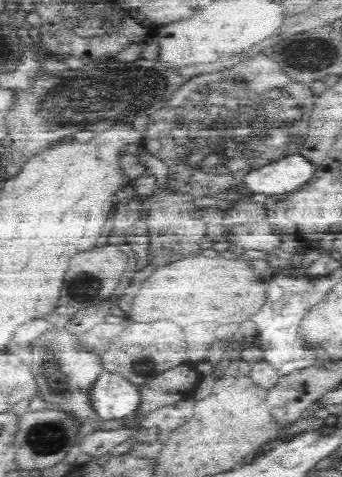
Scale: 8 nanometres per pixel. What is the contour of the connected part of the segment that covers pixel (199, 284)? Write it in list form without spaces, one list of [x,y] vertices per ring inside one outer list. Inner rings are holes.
[[[191,255],[191,259],[177,259],[177,261],[170,261],[169,265],[165,265],[165,267],[159,267],[157,271],[153,271],[145,281],[143,281],[143,285],[139,287],[139,291],[137,291],[137,295],[133,297],[133,303],[131,303],[131,311],[129,311],[129,317],[122,318],[119,316],[114,316],[112,314],[109,314],[104,317],[104,320],[102,323],[107,323],[107,325],[113,325],[113,327],[117,327],[117,335],[113,337],[113,339],[109,339],[109,351],[113,349],[113,345],[115,345],[115,339],[131,325],[131,323],[153,323],[153,321],[165,321],[165,323],[173,323],[173,327],[177,327],[177,331],[181,331],[181,339],[185,339],[185,355],[187,355],[187,360],[191,361],[183,361],[181,365],[185,367],[191,367],[195,373],[197,373],[197,381],[189,387],[189,385],[185,385],[185,377],[181,375],[179,377],[179,395],[189,395],[189,397],[183,397],[183,399],[186,398],[193,398],[195,401],[203,399],[203,397],[206,397],[211,393],[212,385],[217,379],[219,379],[221,376],[240,376],[240,373],[244,373],[243,376],[250,376],[249,373],[252,371],[252,367],[249,367],[253,365],[256,362],[259,362],[263,358],[263,352],[257,352],[257,347],[259,347],[259,340],[257,336],[257,323],[255,321],[251,321],[251,317],[253,317],[253,313],[259,309],[259,303],[261,303],[261,299],[263,299],[263,293],[261,293],[261,285],[257,285],[257,281],[255,281],[255,277],[253,277],[253,269],[251,269],[251,265],[247,263],[247,261],[227,261],[227,259],[221,259],[221,257],[217,257],[217,259],[207,259],[207,257],[197,257],[197,255]],[[215,341],[220,341],[219,343],[223,343],[225,345],[225,349],[223,349],[223,353],[221,353],[221,361],[213,367],[213,371],[209,373],[209,375],[199,375],[199,371],[195,369],[195,365],[197,365],[197,361],[204,360],[203,363],[209,363],[209,361],[205,361],[205,355],[207,355],[207,351],[209,351],[209,347],[207,345],[213,344]]]

